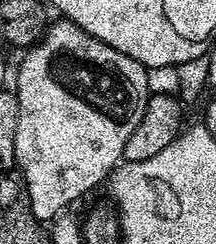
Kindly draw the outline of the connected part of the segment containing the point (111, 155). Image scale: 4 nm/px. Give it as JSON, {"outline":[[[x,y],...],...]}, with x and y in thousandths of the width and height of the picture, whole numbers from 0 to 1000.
{"outline":[[[287,70],[264,86],[273,94],[236,90],[194,143],[194,160],[106,221],[120,230],[106,234],[102,262],[83,275],[83,344],[74,344],[93,414],[93,512],[74,529],[74,684],[88,705],[102,697],[93,717],[120,754],[139,852],[181,906],[259,893],[319,832],[352,828],[375,799],[407,795],[431,766],[454,766],[468,750],[477,762],[505,738],[532,689],[569,664],[574,594],[593,594],[593,561],[611,561],[630,512],[648,512],[676,422],[699,393],[685,348],[685,283],[648,250],[593,234],[593,217],[556,217],[537,201],[519,201],[519,184],[500,184],[481,168],[426,152],[329,78]]]}

